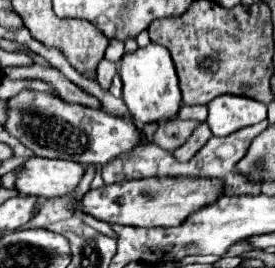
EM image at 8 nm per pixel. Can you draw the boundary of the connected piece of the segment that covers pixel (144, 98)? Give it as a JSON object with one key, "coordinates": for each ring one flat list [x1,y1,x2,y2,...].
{"coordinates":[[149,44,147,48,139,48,133,54,125,54,119,66,119,74,123,80,123,102,127,104,131,116,139,124,149,122,165,122,177,116,181,110,181,90,179,80,173,68,173,60,169,58,167,48,161,48,159,44]]}

